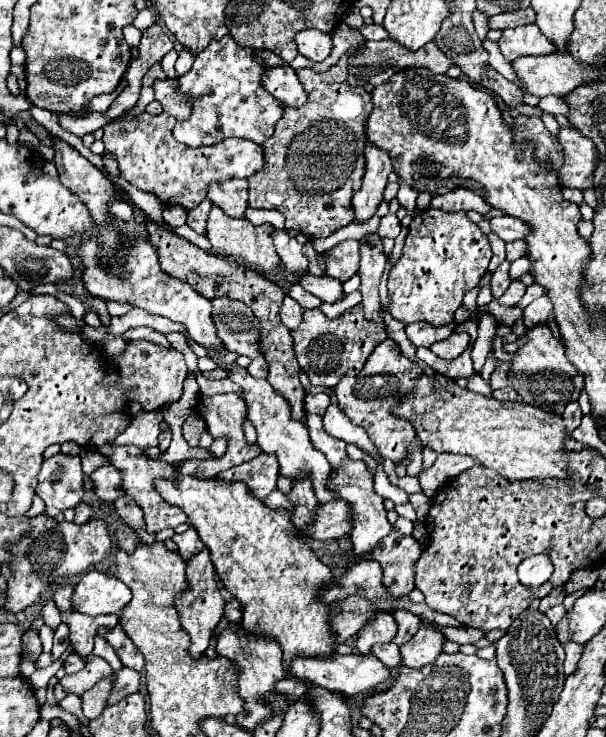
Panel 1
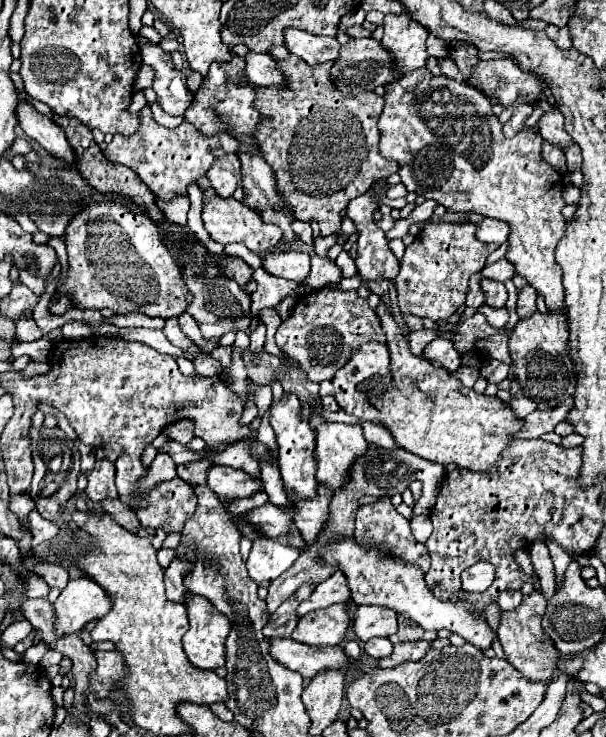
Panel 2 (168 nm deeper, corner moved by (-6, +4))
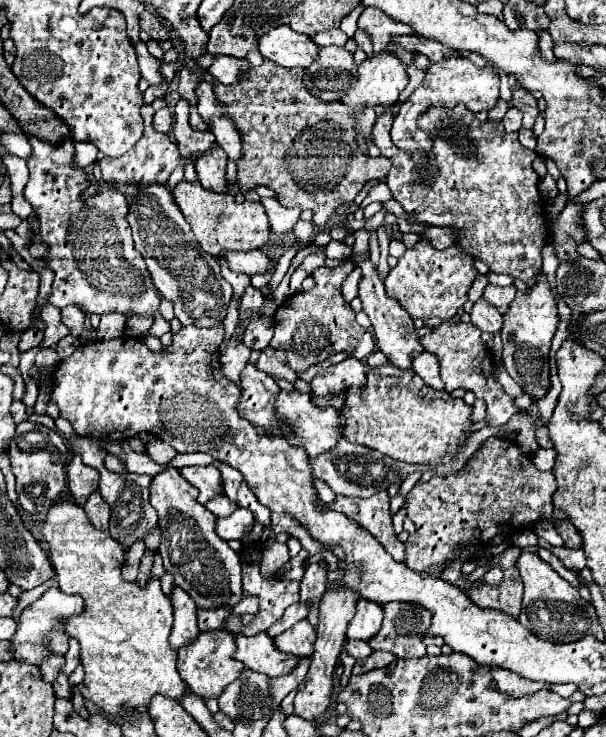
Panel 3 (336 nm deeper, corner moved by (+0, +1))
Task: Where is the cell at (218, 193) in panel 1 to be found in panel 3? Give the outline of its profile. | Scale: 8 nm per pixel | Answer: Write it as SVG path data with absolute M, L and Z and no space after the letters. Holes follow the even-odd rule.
M215 145L209 151L205 151L195 161L195 171L197 171L199 183L205 189L227 191L227 183L225 183L225 163L227 163L227 155L225 155L225 151L219 145Z

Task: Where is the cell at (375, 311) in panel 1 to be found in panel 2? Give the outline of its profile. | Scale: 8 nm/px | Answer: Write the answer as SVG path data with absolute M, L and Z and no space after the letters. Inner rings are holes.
M383 300L375 312L387 336L393 382L391 388L383 396L371 400L371 404L375 404L375 408L383 414L381 424L391 430L395 442L407 452L431 462L453 462L475 472L489 472L491 468L497 468L499 456L515 440L515 434L523 430L525 420L517 418L513 408L501 398L477 394L473 388L463 386L449 370L413 354L407 336L399 330Z

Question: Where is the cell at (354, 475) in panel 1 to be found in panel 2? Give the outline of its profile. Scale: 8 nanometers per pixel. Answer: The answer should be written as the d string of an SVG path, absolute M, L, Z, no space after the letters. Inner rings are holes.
M325 424L317 430L319 454L319 484L329 486L333 492L349 482L351 468L357 458L367 454L367 440L359 424Z

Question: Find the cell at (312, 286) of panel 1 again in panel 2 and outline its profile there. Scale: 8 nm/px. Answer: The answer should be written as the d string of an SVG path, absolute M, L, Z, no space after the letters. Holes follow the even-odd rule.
M281 252L281 254L265 254L263 266L267 272L281 276L285 280L293 280L303 284L311 274L311 260L309 254L301 252Z

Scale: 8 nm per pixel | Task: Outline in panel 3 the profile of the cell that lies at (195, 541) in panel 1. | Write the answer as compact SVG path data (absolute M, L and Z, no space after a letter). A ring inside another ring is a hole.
M173 587L171 593L171 601L175 607L175 621L173 621L173 629L169 635L169 647L179 651L185 645L191 645L199 631L197 631L197 607L193 603L193 599L189 595L185 595L185 591L181 591L179 587Z

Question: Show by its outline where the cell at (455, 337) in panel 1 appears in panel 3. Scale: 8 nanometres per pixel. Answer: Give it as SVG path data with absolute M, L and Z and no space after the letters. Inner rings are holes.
M427 351L421 353L415 363L413 363L413 371L431 387L431 389L443 389L443 381L439 377L439 363L437 359L433 359L433 355L429 355Z

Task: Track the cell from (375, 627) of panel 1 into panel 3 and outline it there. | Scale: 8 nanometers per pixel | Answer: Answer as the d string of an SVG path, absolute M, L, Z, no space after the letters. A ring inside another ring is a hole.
M359 599L357 613L347 629L347 639L369 641L381 629L381 623L383 623L381 605L367 599Z

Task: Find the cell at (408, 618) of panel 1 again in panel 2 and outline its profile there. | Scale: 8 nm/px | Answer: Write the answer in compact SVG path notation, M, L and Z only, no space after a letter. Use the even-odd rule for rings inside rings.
M399 616L399 630L397 630L397 634L389 636L389 640L393 644L415 642L415 640L435 640L435 638L437 638L435 630L423 630L417 624L411 624L411 620L407 620L407 616Z

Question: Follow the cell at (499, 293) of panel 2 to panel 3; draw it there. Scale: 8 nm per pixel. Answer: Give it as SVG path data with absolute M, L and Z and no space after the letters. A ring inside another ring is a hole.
M479 299L473 309L471 309L471 321L473 325L477 325L481 331L487 331L491 335L501 331L503 325L503 315L495 309L489 307L489 303L485 303L485 299Z

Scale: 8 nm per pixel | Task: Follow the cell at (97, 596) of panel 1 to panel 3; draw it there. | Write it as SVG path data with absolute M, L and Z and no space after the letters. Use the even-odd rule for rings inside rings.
M57 587L45 591L35 603L31 603L19 617L17 621L17 629L15 629L15 635L9 639L11 643L11 651L13 651L13 657L19 659L19 661L25 661L25 663L31 663L31 665L39 665L45 655L49 653L49 645L45 643L45 635L49 635L55 627L59 629L61 627L61 617L69 617L69 615L79 615L83 611L83 599L79 595L63 595L61 591L57 591Z

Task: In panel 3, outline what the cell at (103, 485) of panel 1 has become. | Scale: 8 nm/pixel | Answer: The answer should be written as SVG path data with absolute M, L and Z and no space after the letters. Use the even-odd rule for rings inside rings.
M73 455L73 459L67 465L67 489L75 497L77 505L85 505L87 497L97 489L99 473L93 467L87 467L79 455Z

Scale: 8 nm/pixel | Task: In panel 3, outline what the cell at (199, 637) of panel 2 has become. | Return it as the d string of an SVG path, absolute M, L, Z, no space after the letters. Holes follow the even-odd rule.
M207 631L207 633L199 633L197 643L191 643L189 647L183 647L179 653L179 661L177 661L177 671L181 675L181 679L185 681L185 685L199 697L203 699L217 699L223 689L233 683L235 679L239 679L239 673L243 671L243 663L241 661L233 661L233 633L229 631Z

